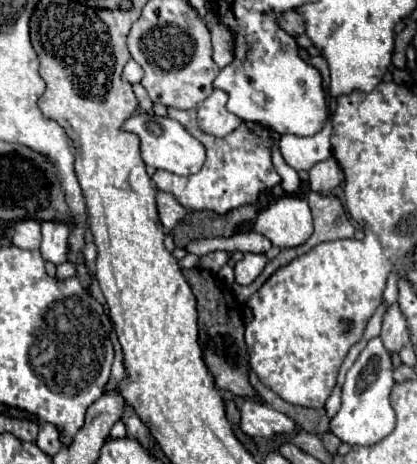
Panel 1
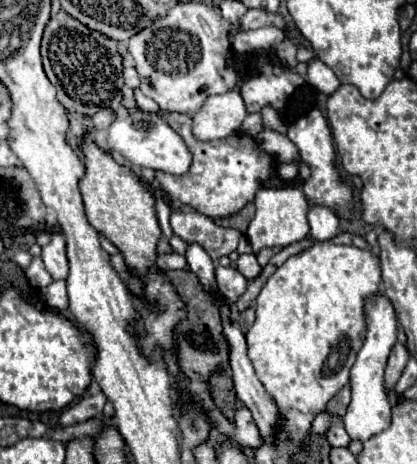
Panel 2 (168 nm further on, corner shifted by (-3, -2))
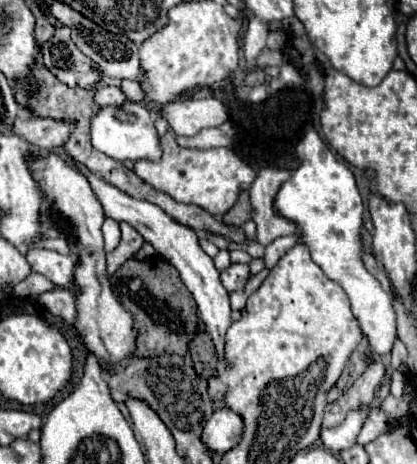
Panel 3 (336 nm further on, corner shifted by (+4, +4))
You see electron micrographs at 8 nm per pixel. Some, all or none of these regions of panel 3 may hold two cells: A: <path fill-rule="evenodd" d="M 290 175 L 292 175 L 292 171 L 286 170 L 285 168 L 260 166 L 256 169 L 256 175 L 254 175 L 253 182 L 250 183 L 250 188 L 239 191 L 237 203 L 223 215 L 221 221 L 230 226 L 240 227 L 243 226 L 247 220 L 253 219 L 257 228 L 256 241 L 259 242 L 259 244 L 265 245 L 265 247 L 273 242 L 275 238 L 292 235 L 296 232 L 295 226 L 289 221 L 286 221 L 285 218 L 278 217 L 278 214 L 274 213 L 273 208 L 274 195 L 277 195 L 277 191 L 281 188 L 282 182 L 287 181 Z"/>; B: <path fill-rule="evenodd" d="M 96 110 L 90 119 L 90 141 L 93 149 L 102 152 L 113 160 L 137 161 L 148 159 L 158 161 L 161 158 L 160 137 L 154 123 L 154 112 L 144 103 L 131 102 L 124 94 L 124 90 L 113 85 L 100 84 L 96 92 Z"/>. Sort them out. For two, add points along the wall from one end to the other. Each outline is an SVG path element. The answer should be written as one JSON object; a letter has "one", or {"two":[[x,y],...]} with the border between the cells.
{"A":{"two":[[248,190],[249,204],[252,218]]},"B":{"two":[[127,98],[119,105],[102,105],[96,109]]}}

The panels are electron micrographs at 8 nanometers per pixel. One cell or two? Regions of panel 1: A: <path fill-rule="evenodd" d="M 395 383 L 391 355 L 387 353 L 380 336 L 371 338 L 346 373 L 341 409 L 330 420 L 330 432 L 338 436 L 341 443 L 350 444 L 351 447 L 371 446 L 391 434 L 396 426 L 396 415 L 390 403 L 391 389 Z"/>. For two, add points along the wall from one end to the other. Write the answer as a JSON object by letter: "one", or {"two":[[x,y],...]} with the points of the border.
{"A":"one"}

